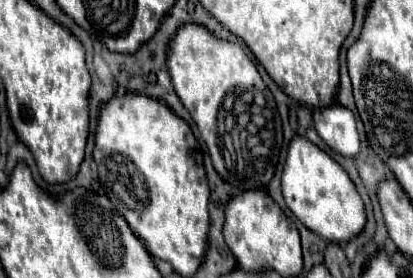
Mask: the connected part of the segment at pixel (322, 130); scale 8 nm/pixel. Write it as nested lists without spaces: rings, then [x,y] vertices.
[[[333,103],[329,107],[313,109],[313,123],[319,137],[335,153],[345,157],[355,157],[359,153],[359,135],[355,127],[355,117],[347,107]]]

